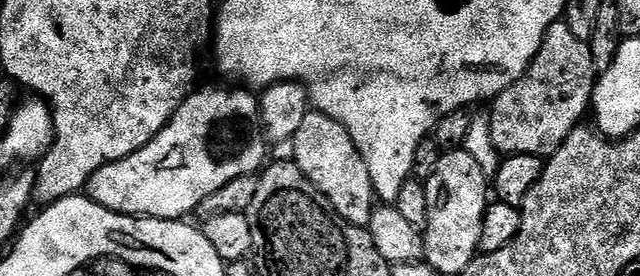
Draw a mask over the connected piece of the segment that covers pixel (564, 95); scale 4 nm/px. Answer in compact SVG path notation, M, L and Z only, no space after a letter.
M557 22L546 30L542 46L532 64L490 104L490 134L504 156L534 154L545 158L581 123L589 111L598 73L587 40L578 38L570 26Z

